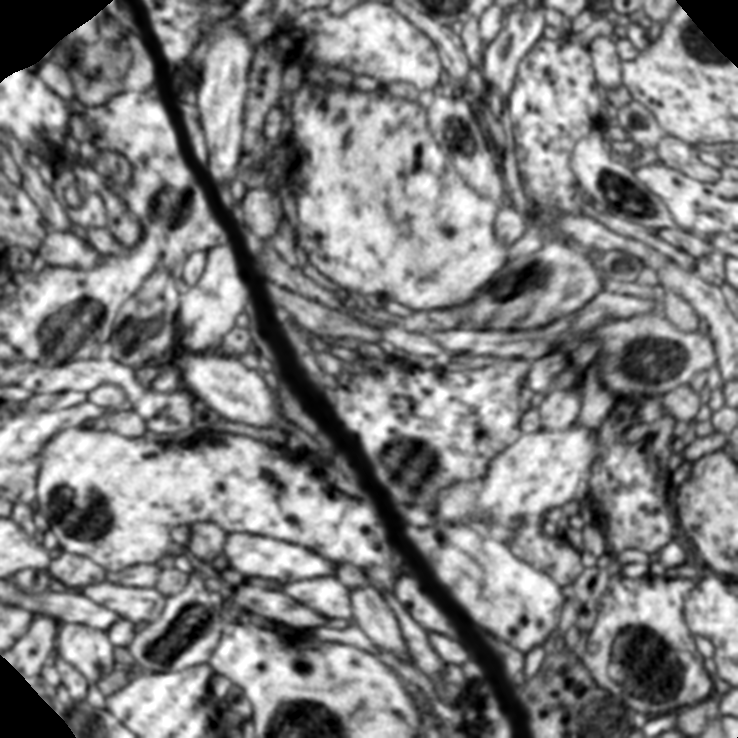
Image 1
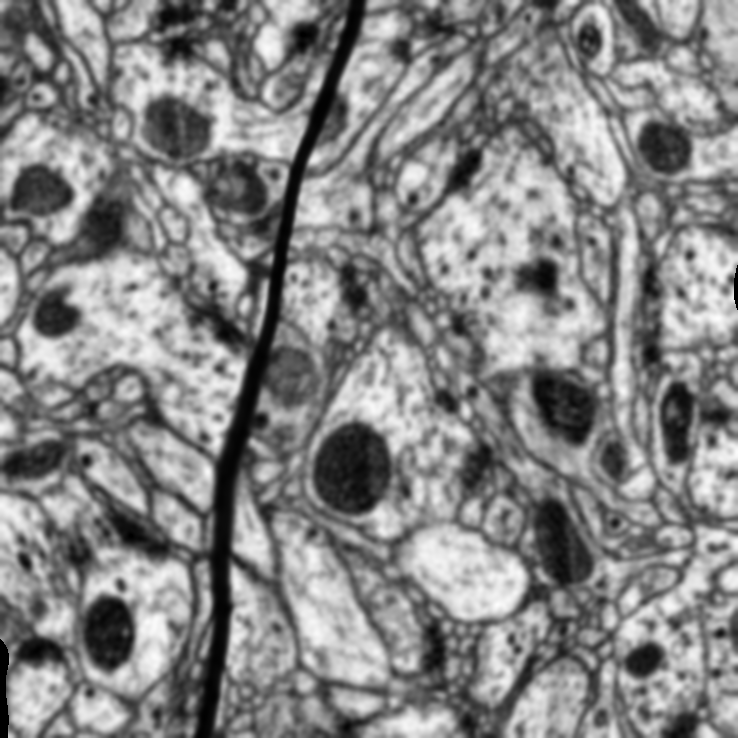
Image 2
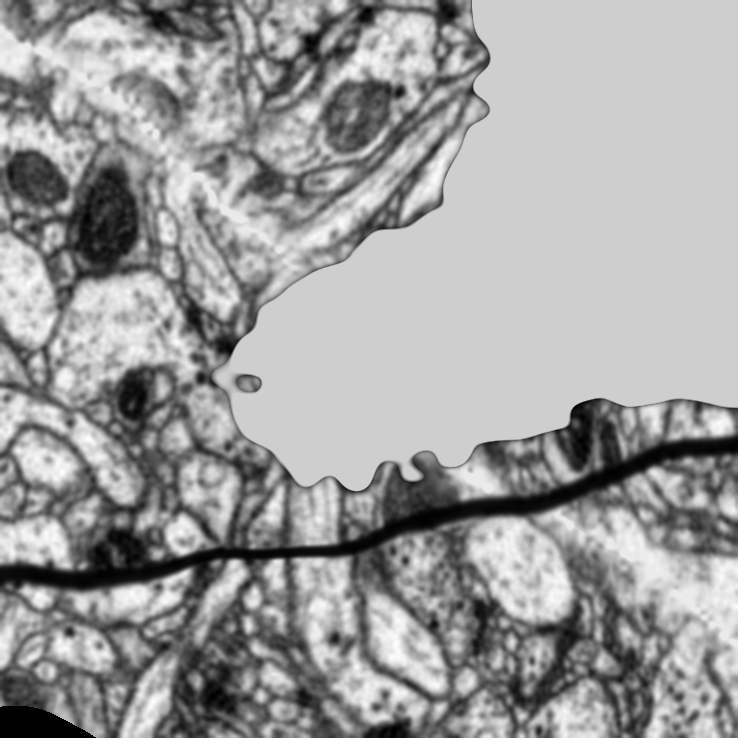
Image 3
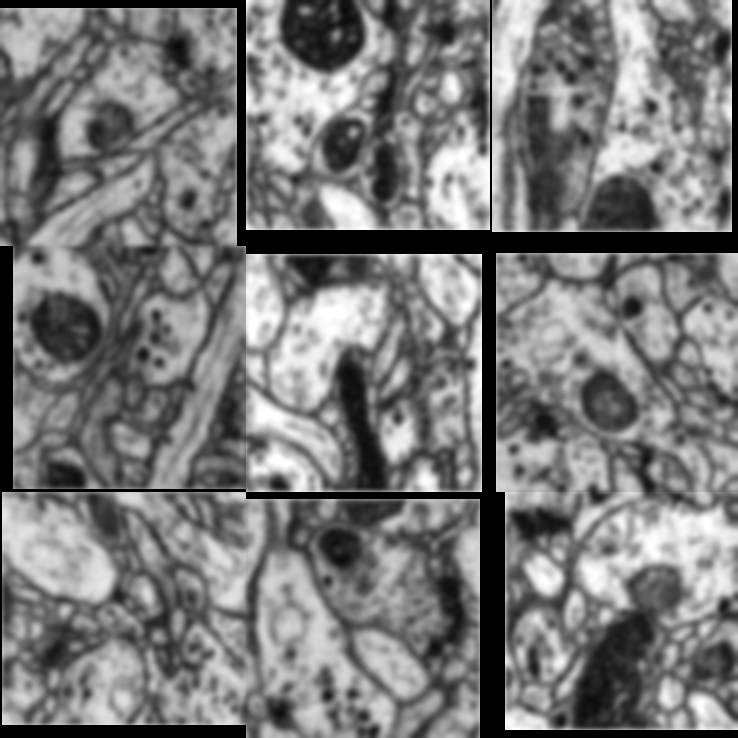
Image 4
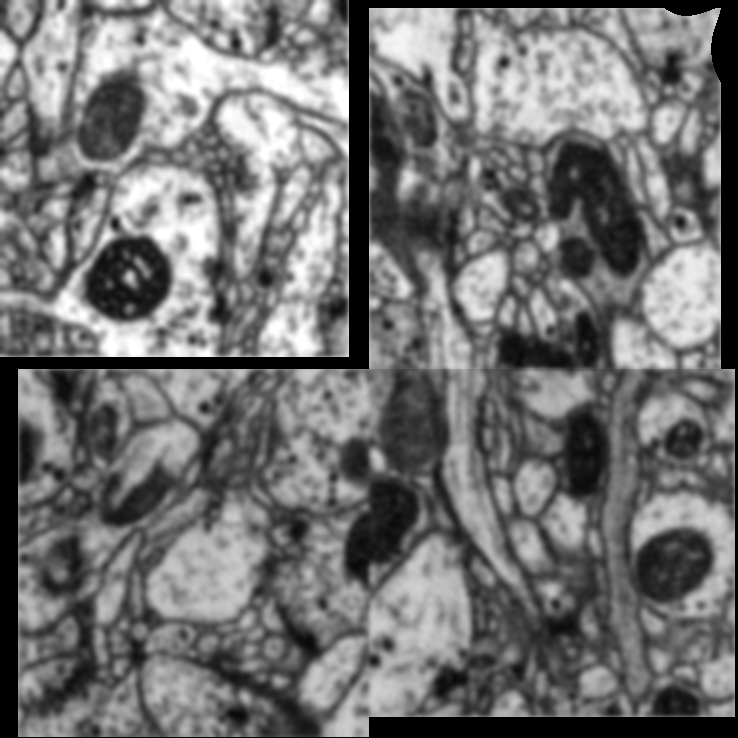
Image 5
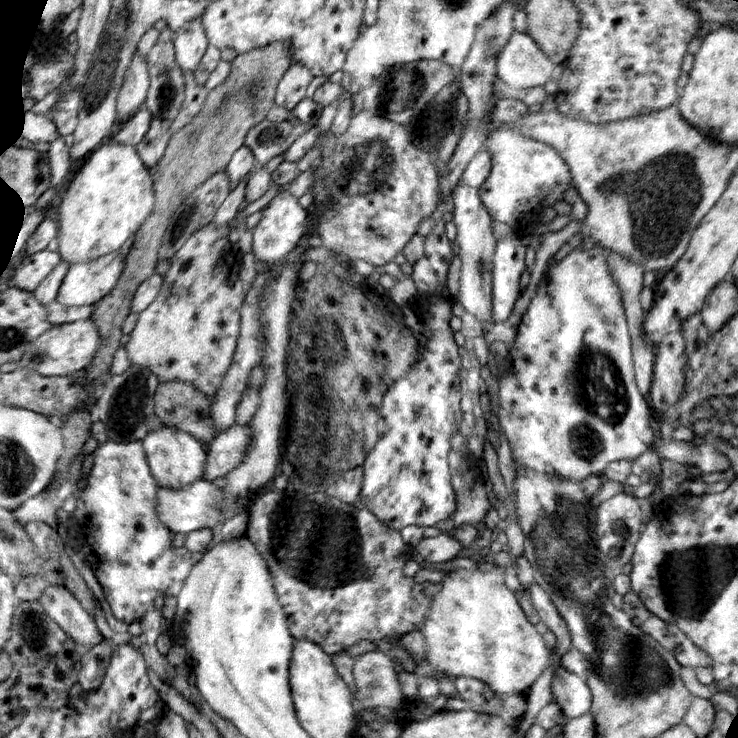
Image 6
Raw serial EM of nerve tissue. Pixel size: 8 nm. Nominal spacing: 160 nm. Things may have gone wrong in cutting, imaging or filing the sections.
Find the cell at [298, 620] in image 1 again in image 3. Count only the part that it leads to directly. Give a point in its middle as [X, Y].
[3, 412]

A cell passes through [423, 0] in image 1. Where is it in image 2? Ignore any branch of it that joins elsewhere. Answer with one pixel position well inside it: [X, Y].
[666, 152]

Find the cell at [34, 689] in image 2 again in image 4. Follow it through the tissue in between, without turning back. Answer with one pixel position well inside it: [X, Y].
[20, 416]

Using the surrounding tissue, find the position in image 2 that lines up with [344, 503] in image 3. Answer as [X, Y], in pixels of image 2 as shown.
[274, 474]

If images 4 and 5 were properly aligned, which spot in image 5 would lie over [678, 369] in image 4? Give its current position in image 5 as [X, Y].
[37, 100]

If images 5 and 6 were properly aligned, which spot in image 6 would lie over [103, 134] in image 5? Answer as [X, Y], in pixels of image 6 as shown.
[660, 238]

